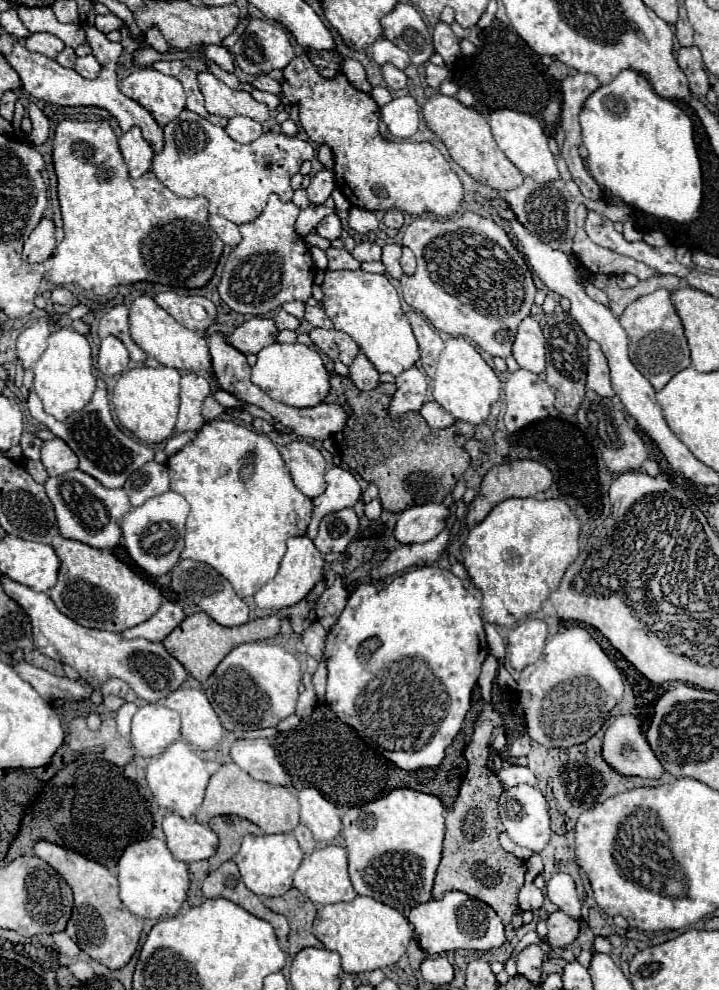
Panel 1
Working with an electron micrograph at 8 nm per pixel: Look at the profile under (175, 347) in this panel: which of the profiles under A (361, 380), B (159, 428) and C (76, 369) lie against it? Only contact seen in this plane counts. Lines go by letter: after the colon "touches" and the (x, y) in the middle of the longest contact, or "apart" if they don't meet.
A: apart
B: touches (174, 368)
C: apart

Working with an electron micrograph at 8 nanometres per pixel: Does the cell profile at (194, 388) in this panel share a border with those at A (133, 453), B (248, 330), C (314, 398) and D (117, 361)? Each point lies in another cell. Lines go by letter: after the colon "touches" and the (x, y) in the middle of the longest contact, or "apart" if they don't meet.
A: apart
B: apart
C: apart
D: apart

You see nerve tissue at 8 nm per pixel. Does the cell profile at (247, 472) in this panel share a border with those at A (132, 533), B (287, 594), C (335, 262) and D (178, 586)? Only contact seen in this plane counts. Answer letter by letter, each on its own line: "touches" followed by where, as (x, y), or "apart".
A: touches (185, 520)
B: touches (279, 563)
C: apart
D: touches (219, 573)

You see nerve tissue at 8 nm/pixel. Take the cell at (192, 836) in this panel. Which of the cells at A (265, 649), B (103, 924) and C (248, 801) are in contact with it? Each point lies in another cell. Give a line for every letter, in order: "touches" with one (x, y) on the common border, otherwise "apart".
A: apart
B: apart
C: touches (198, 821)

